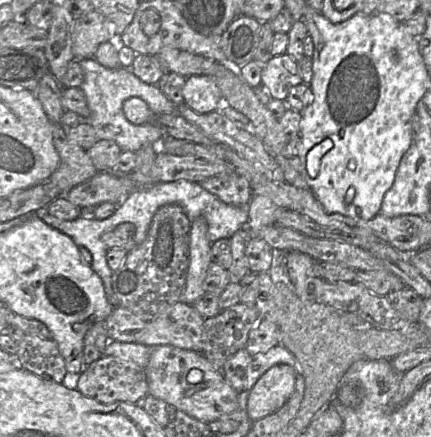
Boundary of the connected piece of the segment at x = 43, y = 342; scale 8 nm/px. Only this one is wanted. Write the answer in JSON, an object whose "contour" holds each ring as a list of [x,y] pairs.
{"contour":[[[25,335],[18,343],[16,358],[22,368],[56,383],[63,383],[68,373],[58,344],[53,339]]]}

